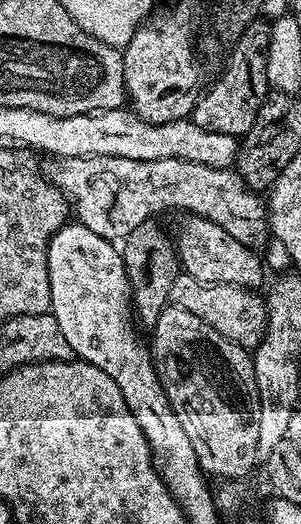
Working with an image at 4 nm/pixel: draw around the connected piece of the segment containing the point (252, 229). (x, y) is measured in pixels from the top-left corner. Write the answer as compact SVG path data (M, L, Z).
M111 155L58 157L48 163L46 176L69 198L76 220L108 241L122 242L143 221L152 220L157 213L175 206L183 206L184 212L208 219L244 245L259 247L265 237L268 238L268 206L264 198L249 189L244 178L232 168L214 168L179 158L141 161Z

